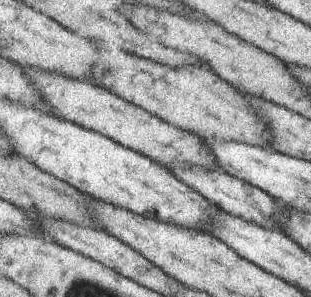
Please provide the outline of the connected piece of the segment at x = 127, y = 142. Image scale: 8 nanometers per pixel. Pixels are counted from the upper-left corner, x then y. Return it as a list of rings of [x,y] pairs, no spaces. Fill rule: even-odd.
[[[34,66],[23,67],[23,70],[29,74],[33,86],[43,94],[43,100],[51,104],[55,115],[63,116],[64,119],[101,133],[171,169],[195,167],[221,170],[215,154],[211,152],[209,141],[196,133],[169,124],[163,118],[155,116],[123,97],[120,98],[109,89],[104,89],[100,84],[67,78]]]

